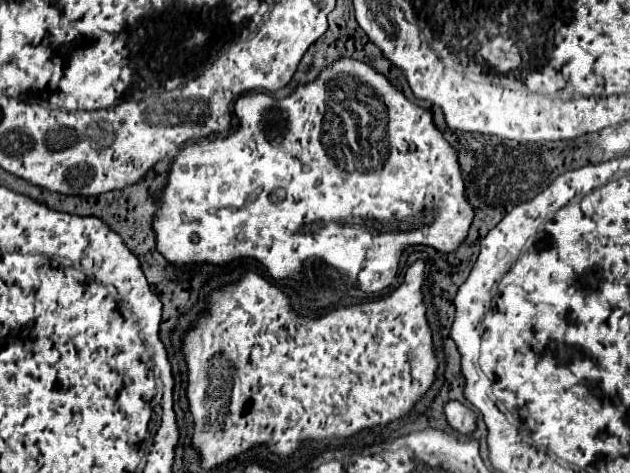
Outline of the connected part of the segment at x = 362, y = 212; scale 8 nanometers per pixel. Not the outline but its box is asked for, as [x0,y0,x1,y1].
[153,59,473,293]

